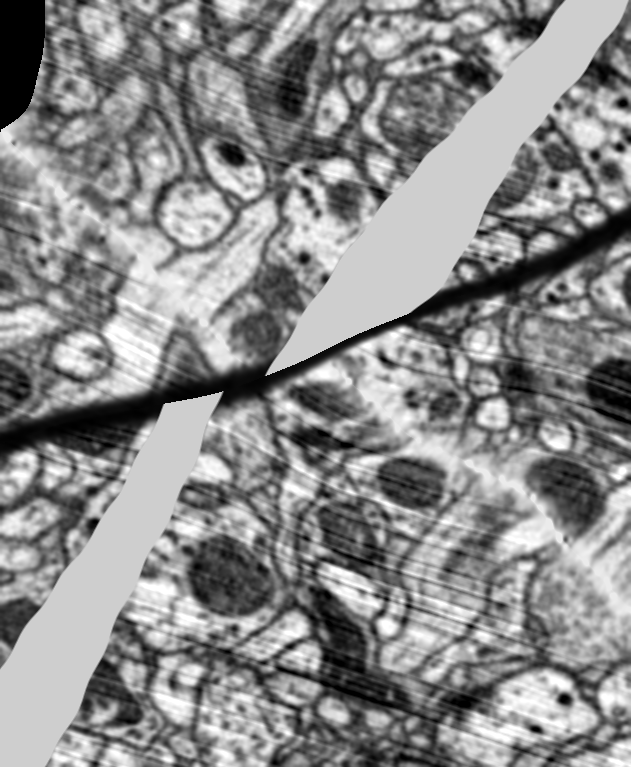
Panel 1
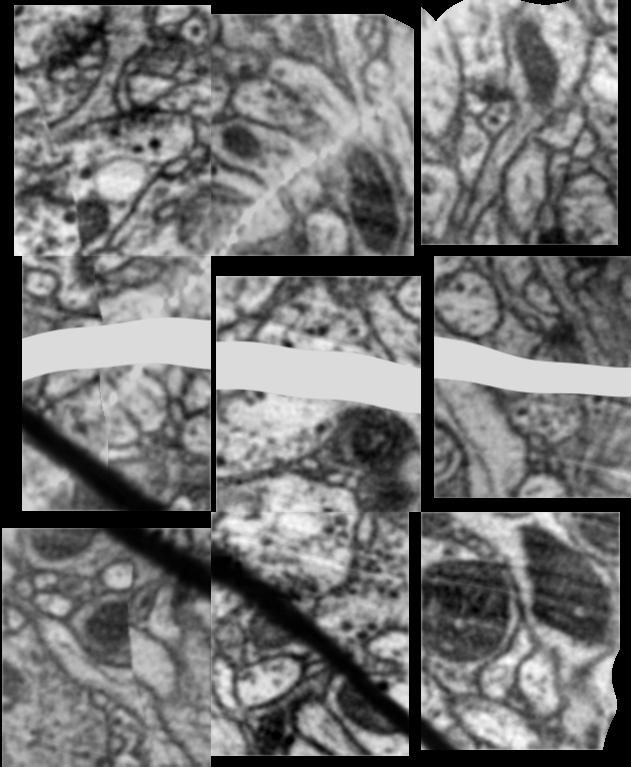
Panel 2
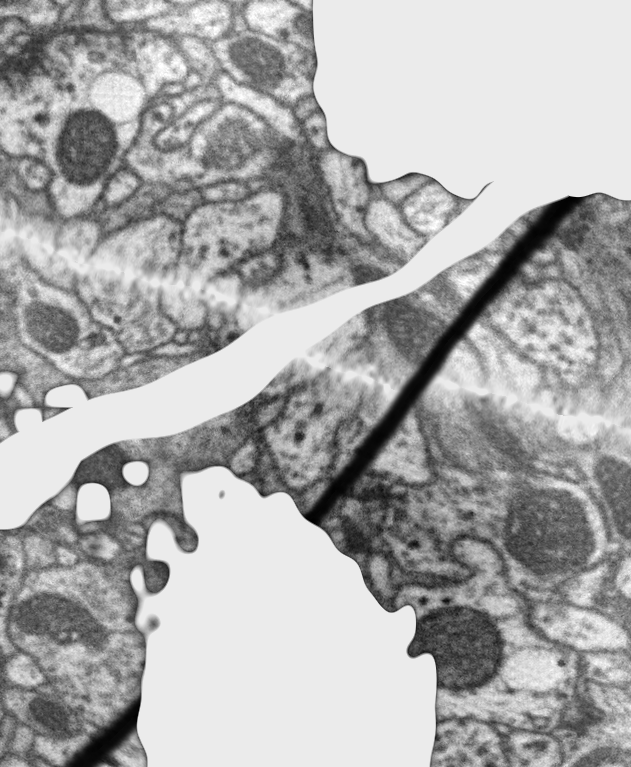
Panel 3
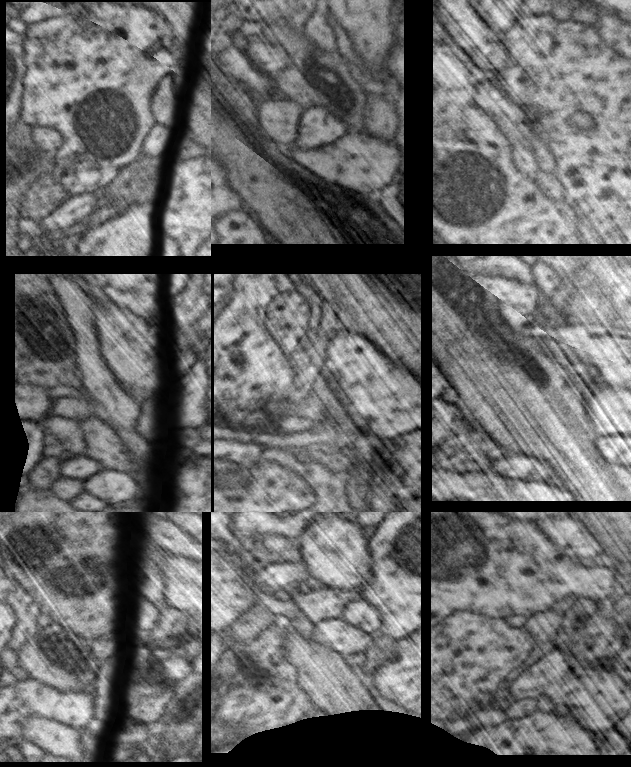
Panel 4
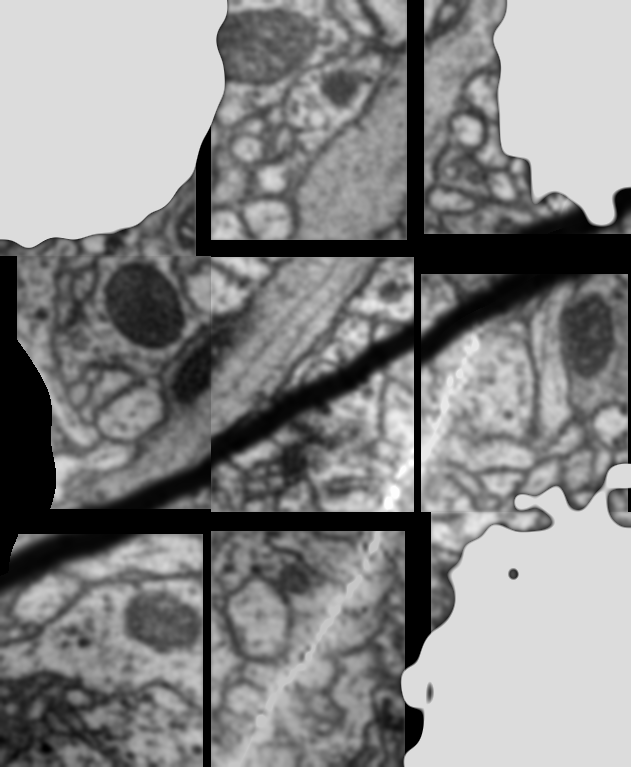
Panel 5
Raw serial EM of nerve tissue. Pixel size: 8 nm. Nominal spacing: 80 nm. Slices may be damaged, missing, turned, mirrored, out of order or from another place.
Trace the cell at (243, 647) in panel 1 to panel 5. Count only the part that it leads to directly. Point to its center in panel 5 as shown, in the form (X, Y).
(258, 616)

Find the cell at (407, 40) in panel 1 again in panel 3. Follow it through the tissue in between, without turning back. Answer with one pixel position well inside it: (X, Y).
(282, 69)

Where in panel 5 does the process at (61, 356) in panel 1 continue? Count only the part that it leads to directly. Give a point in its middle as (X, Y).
(132, 414)

